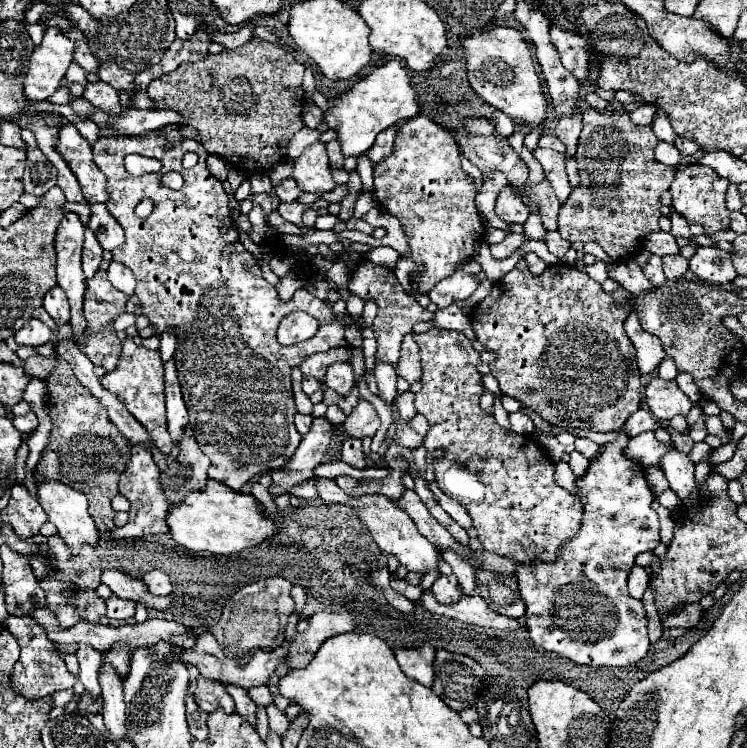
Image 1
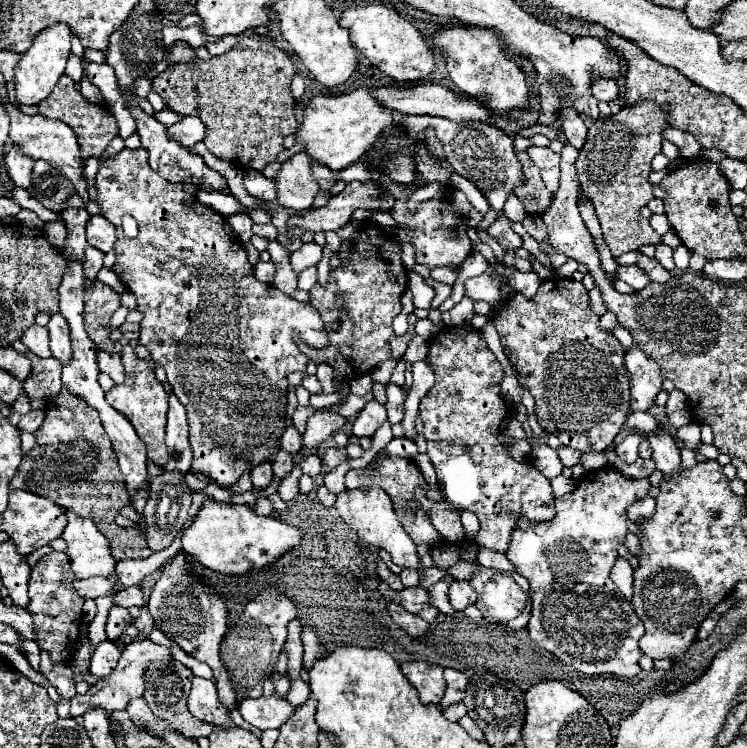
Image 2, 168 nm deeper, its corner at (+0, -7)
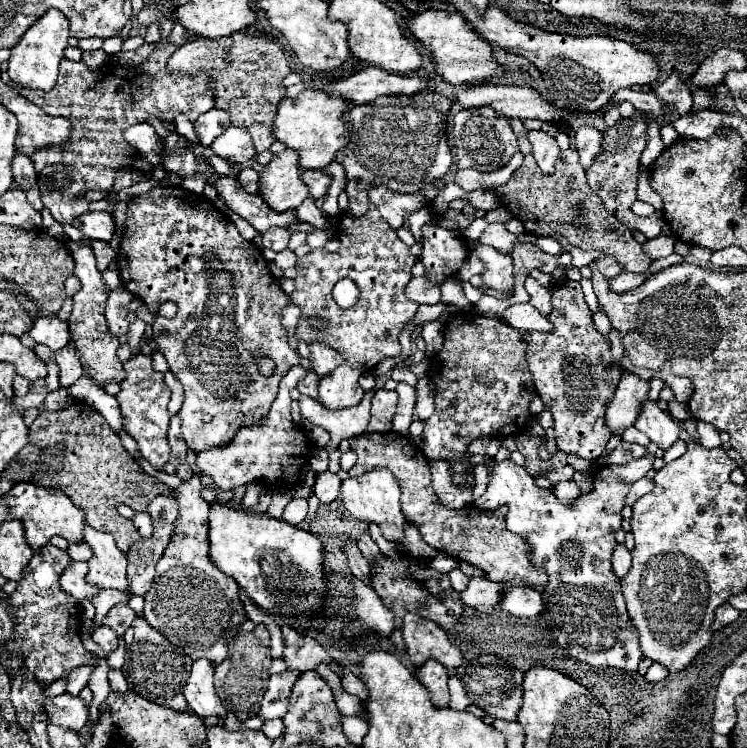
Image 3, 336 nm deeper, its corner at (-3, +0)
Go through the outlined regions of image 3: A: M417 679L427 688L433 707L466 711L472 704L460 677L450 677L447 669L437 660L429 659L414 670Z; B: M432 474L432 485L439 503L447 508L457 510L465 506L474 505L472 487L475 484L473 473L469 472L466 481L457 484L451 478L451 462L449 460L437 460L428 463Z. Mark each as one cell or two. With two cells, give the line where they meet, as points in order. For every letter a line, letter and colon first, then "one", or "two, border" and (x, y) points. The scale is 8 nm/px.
A: two, border (450, 677), (447, 680), (449, 707)
B: one

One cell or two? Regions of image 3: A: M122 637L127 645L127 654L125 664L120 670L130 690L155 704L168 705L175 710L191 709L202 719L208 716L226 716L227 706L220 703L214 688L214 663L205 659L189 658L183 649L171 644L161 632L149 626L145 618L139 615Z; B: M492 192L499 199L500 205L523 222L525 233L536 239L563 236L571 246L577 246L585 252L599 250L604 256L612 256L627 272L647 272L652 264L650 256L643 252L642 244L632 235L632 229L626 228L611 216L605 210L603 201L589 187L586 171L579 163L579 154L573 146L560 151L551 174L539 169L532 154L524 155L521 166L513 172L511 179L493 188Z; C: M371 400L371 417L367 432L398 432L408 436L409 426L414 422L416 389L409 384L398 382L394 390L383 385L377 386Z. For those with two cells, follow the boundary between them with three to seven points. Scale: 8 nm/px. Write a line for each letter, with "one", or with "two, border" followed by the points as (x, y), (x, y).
A: two, border (194, 660), (186, 682), (182, 687), (182, 695), (188, 708)
B: one
C: two, border (394, 389), (397, 395), (397, 403), (391, 423), (392, 430)

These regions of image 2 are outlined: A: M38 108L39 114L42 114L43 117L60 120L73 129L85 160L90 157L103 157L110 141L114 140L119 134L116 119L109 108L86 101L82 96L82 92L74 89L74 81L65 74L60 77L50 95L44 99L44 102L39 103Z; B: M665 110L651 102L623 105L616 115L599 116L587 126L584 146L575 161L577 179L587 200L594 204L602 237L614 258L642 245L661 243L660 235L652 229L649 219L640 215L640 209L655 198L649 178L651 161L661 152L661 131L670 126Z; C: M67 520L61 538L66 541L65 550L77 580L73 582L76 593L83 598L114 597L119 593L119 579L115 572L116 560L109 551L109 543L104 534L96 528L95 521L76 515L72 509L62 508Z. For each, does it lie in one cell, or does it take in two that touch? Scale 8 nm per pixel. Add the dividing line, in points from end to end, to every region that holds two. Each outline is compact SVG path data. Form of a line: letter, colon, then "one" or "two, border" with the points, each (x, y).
A: one
B: one
C: two, border (114, 572), (95, 576), (77, 580)

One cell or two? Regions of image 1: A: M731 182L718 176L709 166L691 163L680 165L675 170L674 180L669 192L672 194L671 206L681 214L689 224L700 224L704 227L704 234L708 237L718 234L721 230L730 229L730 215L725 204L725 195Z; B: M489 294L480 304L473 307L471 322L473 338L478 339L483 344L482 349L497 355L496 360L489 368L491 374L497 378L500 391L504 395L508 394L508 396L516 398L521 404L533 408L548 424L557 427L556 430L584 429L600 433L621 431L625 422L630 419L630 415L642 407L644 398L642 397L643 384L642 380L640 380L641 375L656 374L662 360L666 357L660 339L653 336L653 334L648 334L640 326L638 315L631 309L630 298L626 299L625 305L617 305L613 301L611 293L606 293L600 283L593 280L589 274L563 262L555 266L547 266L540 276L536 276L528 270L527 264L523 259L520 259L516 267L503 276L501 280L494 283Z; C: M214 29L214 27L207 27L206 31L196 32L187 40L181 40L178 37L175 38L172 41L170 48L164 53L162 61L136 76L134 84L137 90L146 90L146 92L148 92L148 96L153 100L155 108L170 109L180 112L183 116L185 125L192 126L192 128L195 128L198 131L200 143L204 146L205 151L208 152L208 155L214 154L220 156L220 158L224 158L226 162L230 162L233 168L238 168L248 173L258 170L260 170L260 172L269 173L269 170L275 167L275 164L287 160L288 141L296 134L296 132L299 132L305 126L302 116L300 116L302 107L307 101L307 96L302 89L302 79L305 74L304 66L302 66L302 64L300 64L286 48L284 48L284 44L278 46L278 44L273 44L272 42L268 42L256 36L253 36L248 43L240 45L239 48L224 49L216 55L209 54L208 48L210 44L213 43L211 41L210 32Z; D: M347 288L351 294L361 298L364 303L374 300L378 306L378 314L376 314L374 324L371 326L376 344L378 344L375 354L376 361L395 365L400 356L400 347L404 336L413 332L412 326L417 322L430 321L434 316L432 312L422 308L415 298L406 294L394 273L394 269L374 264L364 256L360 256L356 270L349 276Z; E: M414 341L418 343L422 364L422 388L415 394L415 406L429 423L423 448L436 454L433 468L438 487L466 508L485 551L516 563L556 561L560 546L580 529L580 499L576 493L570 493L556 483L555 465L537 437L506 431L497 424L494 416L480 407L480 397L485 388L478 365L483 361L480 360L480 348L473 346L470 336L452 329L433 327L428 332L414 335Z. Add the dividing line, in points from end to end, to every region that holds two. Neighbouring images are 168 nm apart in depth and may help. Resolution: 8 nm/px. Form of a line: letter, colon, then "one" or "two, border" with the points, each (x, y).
A: one
B: two, border (632, 310), (623, 322), (623, 330), (634, 348), (636, 367), (640, 375)
C: two, border (208, 54), (197, 61), (180, 63), (168, 73), (163, 73), (156, 77), (146, 89)
D: one
E: one

